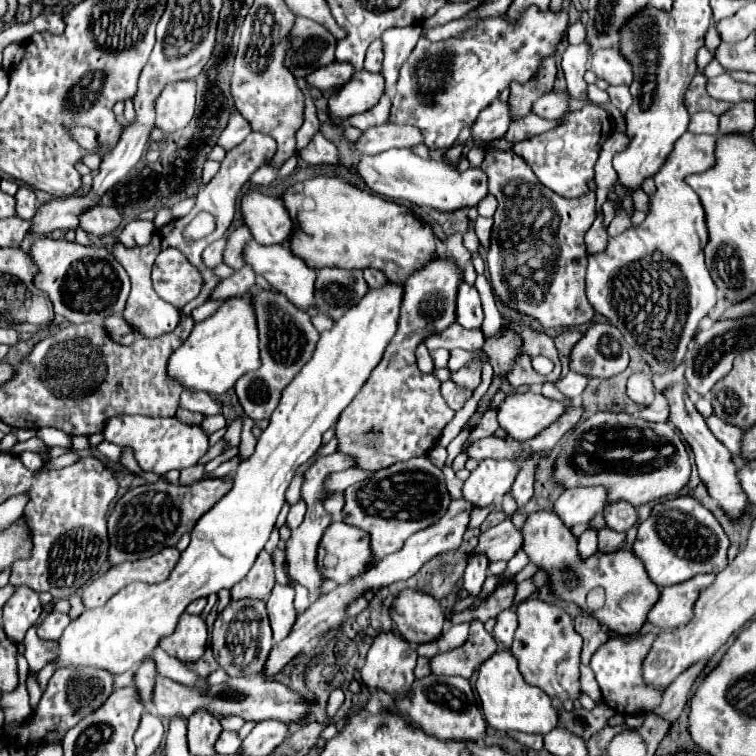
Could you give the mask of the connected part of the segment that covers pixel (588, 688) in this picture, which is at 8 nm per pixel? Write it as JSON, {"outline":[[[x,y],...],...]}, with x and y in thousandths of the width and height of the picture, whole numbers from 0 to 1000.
{"outline":[[[767,881],[767,910],[775,915],[775,918],[780,918],[783,921],[783,926],[786,929],[791,929],[794,926],[794,910],[791,910],[791,902],[788,902],[788,897],[786,897],[786,892],[783,892],[783,886],[780,886],[780,881]]]}

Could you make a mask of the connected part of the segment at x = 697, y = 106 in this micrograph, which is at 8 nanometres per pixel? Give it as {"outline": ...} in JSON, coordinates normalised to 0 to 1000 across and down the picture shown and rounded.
{"outline":[[[923,95],[921,103],[915,106],[913,116],[910,116],[910,124],[907,124],[907,143],[910,143],[910,148],[918,151],[918,148],[926,148],[926,146],[937,146],[937,148],[944,148],[944,151],[952,153],[966,140],[968,138],[950,135],[950,132],[937,127],[937,122],[934,122],[934,101]]]}

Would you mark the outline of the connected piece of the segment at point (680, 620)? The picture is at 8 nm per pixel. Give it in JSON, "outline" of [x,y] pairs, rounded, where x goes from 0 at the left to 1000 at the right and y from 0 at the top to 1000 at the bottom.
{"outline":[[[926,759],[902,772],[878,778],[873,794],[857,812],[857,823],[876,833],[910,825],[918,815],[918,796],[923,794],[926,780],[931,780],[942,770],[944,770],[942,759]]]}

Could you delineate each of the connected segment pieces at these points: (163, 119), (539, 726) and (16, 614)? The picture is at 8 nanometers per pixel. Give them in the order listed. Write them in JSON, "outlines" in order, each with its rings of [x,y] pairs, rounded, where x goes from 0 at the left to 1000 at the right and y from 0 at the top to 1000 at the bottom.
{"outlines":[[[[257,106],[225,108],[206,132],[206,167],[217,172],[217,177],[228,177],[243,169],[257,153],[259,140],[257,132],[259,132]]],[[[661,860],[651,865],[632,886],[630,913],[638,929],[638,942],[643,955],[664,968],[685,966],[696,971],[725,971],[738,958],[738,942],[728,929],[728,921],[714,913],[712,907],[698,905],[683,878],[683,870],[677,870],[677,862]]],[[[21,775],[19,788],[5,802],[5,836],[19,849],[29,849],[32,839],[40,828],[48,825],[53,817],[56,799],[50,794],[50,786],[42,778]]]]}

